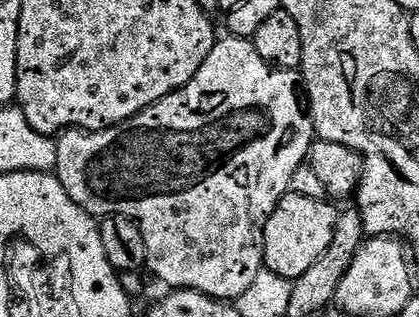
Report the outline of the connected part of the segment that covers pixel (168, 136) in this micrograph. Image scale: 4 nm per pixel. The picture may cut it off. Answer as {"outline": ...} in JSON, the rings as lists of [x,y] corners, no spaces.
{"outline":[[[223,37],[216,42],[214,49],[205,57],[201,69],[179,91],[166,95],[152,107],[146,107],[132,119],[126,119],[116,127],[106,127],[104,131],[81,131],[68,129],[58,136],[55,148],[57,161],[54,174],[58,175],[65,193],[81,205],[93,217],[120,215],[132,219],[141,229],[141,237],[145,237],[147,250],[146,270],[152,271],[163,283],[168,283],[171,289],[186,289],[199,291],[210,299],[234,301],[253,285],[257,273],[265,269],[263,261],[263,234],[269,217],[277,209],[284,195],[291,190],[293,173],[308,162],[311,154],[311,144],[315,142],[315,123],[311,120],[308,104],[305,102],[303,76],[299,71],[282,71],[280,67],[271,67],[257,53],[254,42],[250,39]]]}

